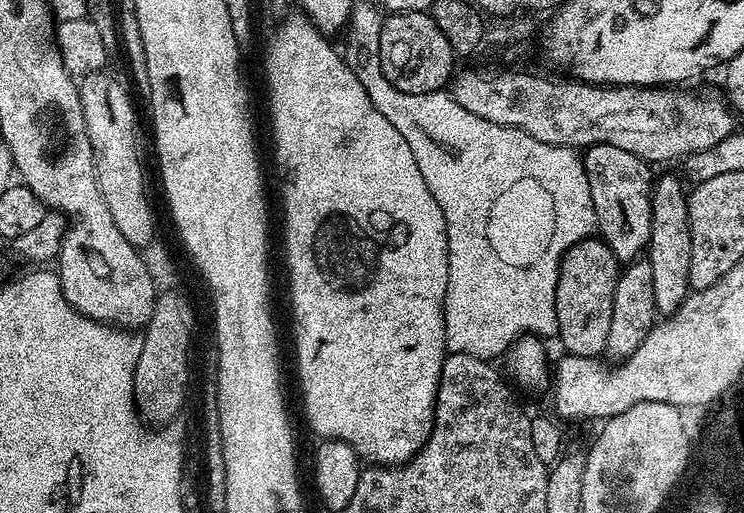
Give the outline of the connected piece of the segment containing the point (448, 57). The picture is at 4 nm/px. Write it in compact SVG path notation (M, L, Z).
M393 12L384 20L380 35L382 74L406 94L441 91L454 75L454 53L442 30L428 12Z

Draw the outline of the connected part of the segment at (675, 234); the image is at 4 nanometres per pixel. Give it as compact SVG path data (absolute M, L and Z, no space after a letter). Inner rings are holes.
M679 175L655 177L650 202L650 242L646 259L654 270L654 306L657 313L671 314L682 306L688 296L688 267L690 266L690 214L685 181Z

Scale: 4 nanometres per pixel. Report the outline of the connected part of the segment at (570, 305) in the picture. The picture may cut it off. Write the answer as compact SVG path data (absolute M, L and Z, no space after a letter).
M599 238L579 240L562 258L556 287L556 313L558 314L558 340L564 343L563 351L570 356L599 357L607 349L610 322L614 314L614 286L618 282L622 265Z

